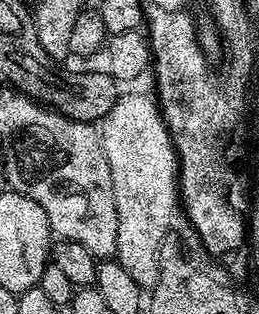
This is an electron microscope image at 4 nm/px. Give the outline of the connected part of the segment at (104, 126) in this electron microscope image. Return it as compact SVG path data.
M126 94L119 97L118 102L101 119L100 133L104 156L108 156L108 168L112 170L112 192L116 196L116 216L118 217L118 253L116 260L136 280L143 291L153 291L160 276L160 244L164 236L172 228L170 222L174 218L174 209L180 206L178 189L178 156L174 153L174 145L170 134L166 131L166 122L155 99L146 94Z

